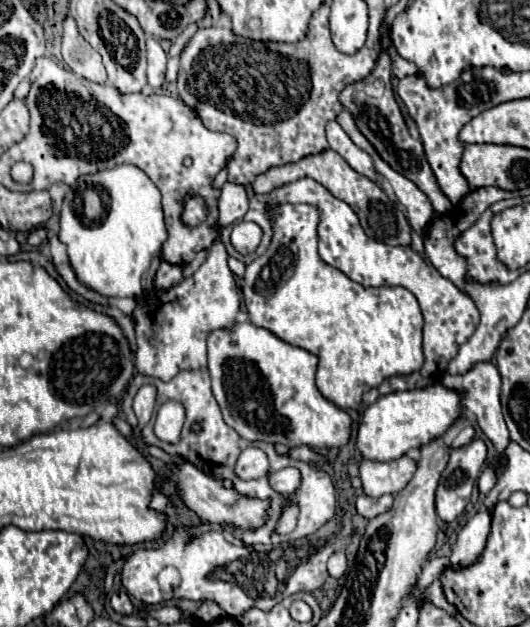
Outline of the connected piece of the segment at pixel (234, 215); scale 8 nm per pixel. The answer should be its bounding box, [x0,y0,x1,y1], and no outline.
[219,182,249,228]

